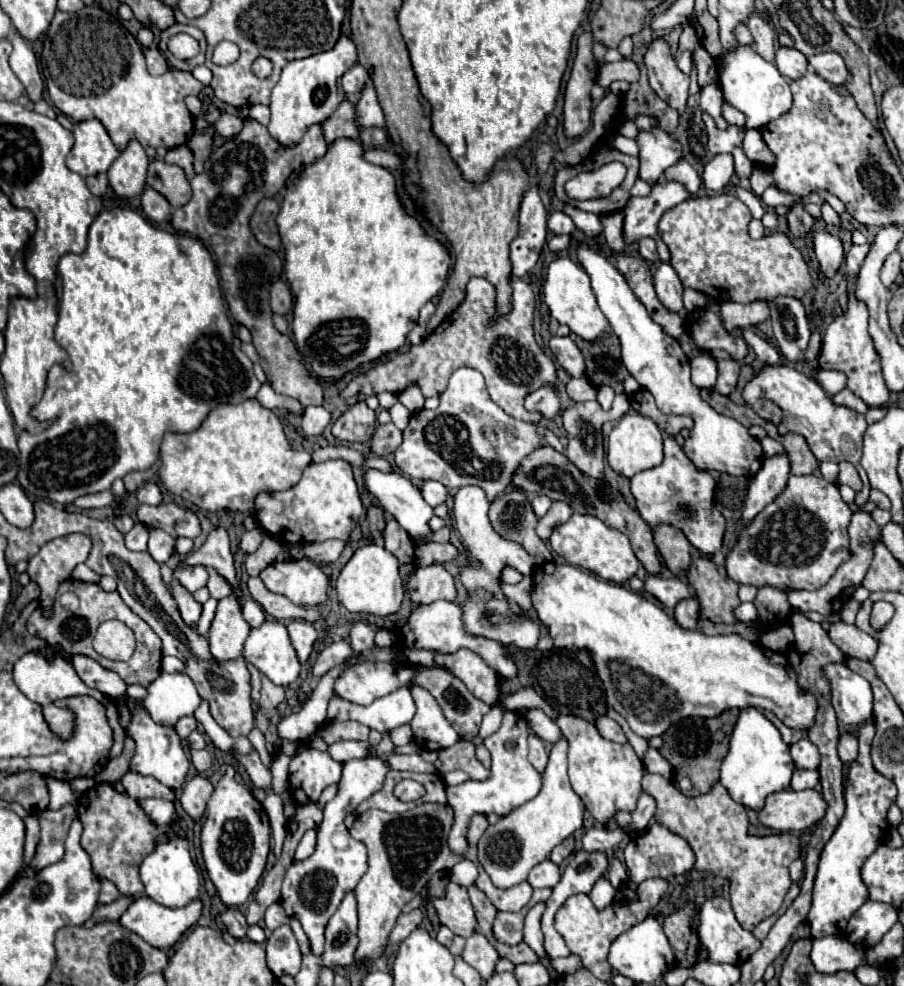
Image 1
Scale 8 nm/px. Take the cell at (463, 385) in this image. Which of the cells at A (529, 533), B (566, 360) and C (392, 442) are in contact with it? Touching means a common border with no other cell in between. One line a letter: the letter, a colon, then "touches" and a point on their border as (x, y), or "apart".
A: touches (500, 494)
B: apart
C: touches (400, 444)

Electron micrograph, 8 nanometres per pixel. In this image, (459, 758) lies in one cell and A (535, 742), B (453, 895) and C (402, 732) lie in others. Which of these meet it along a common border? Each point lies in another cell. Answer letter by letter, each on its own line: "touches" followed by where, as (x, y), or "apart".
A: apart
B: apart
C: apart

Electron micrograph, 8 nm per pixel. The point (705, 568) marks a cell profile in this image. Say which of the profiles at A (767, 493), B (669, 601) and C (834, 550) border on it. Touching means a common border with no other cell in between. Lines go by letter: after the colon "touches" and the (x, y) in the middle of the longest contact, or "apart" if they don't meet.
A: apart
B: touches (689, 585)
C: touches (733, 579)

